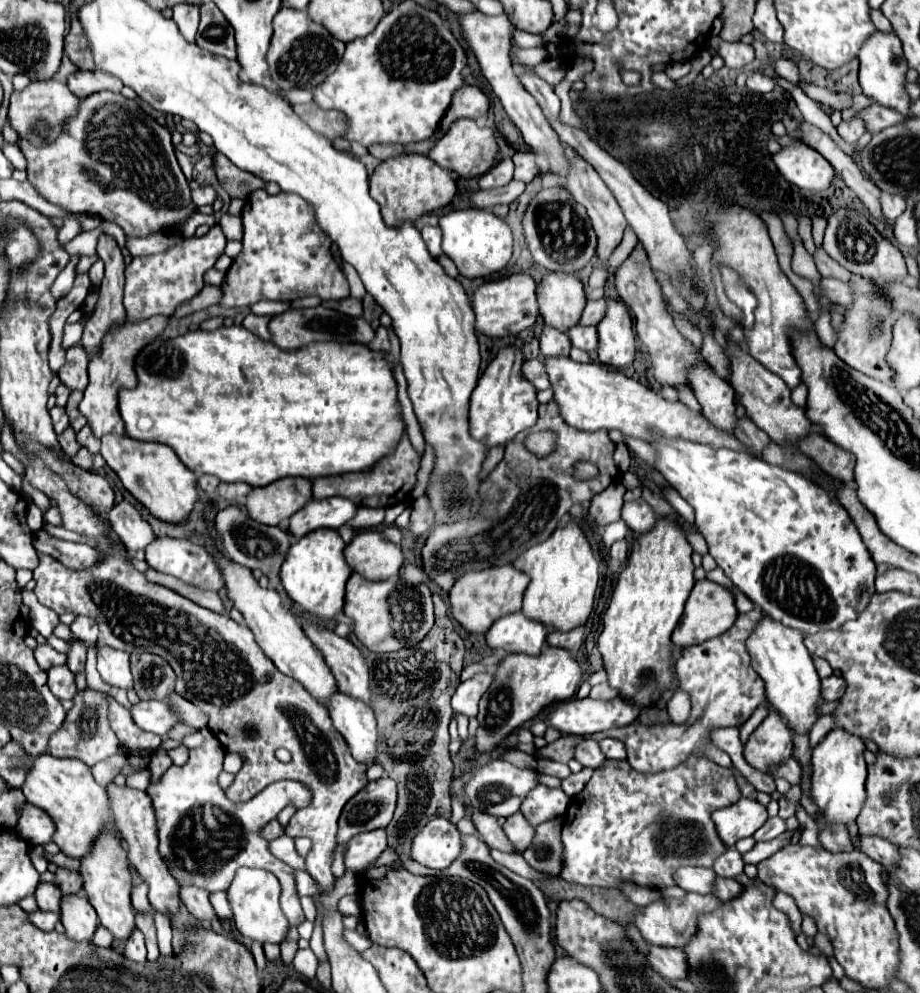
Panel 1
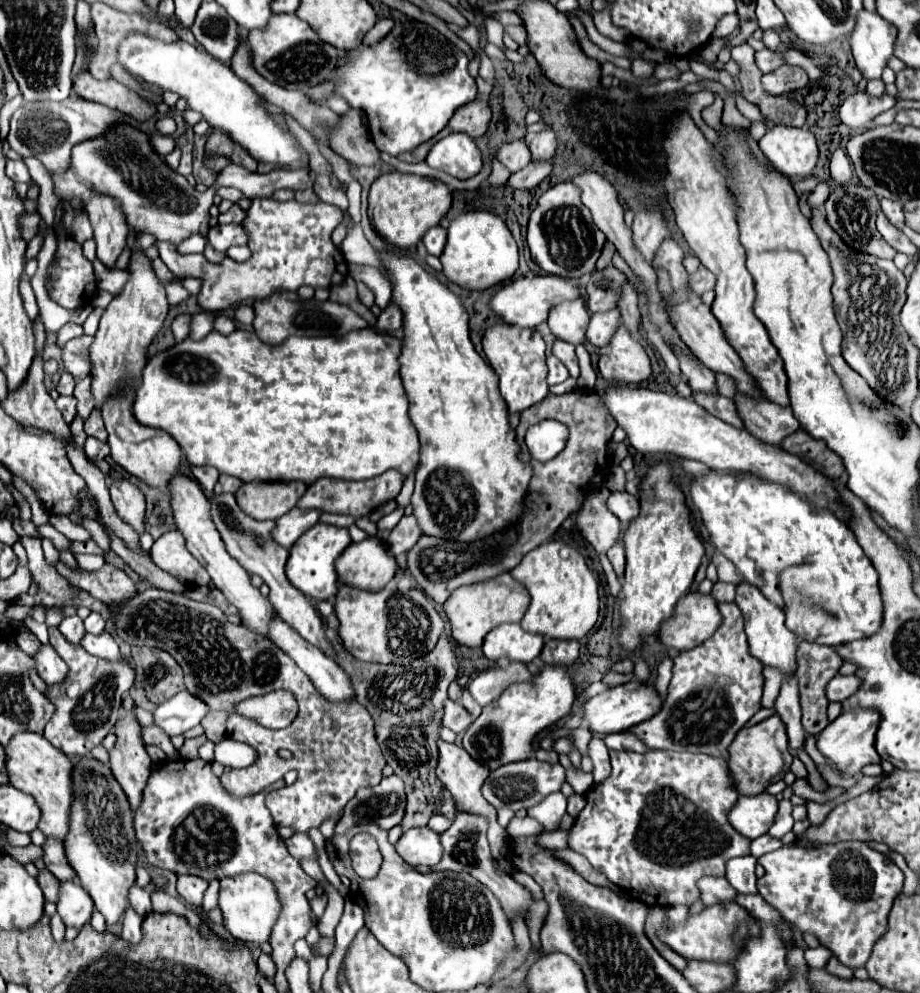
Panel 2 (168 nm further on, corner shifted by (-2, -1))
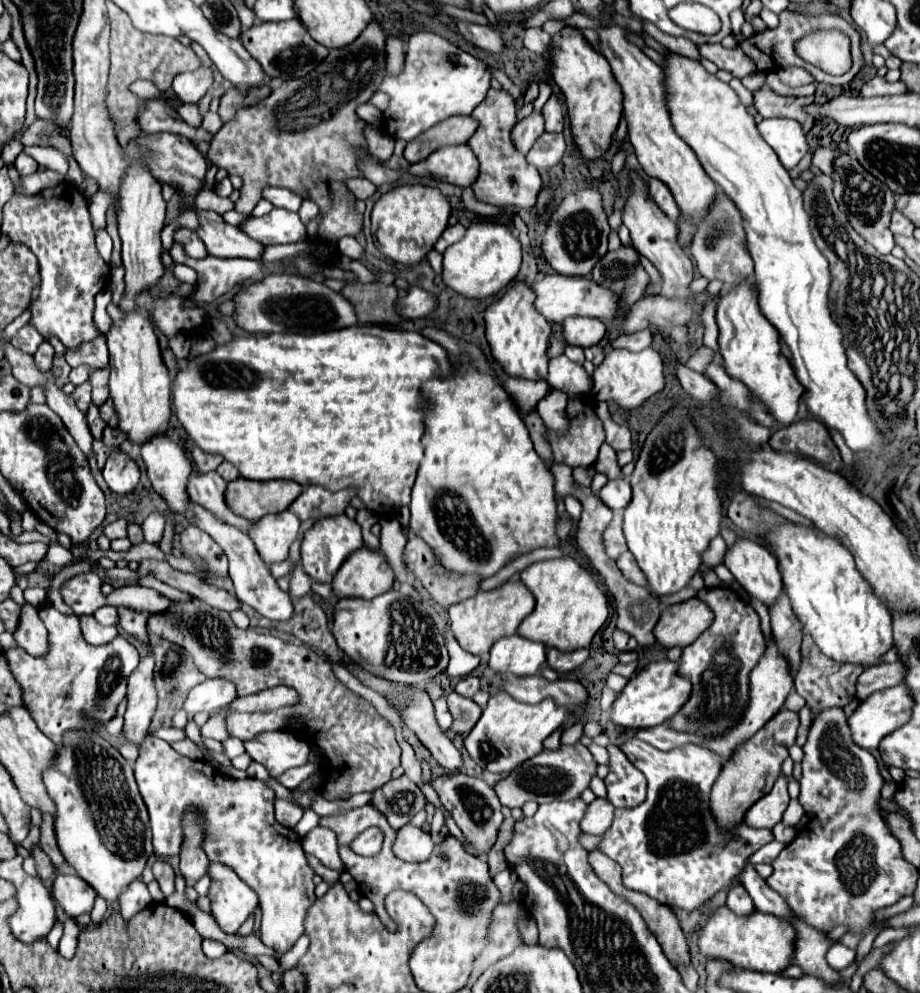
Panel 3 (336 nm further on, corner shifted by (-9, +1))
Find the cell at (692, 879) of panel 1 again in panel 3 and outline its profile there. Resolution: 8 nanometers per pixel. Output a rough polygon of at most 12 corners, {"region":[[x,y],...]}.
{"region":[[743,886],[727,896],[727,906],[737,916],[755,912],[755,904]]}

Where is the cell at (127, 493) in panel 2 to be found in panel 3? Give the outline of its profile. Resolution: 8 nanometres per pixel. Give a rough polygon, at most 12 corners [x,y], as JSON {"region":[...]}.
{"region":[[117,450],[103,466],[103,478],[123,496],[139,484],[139,466]]}

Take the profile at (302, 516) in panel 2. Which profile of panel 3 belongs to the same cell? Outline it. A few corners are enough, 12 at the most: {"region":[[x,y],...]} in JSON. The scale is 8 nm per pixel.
{"region":[[289,510],[257,520],[249,536],[265,562],[285,562],[301,520]]}

